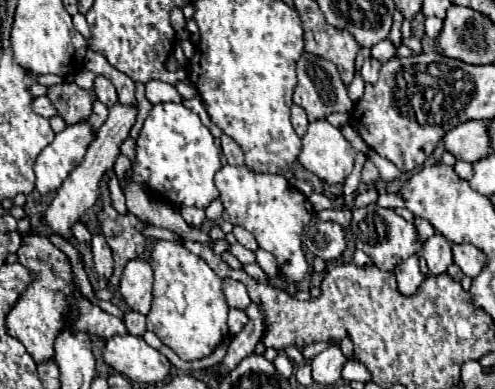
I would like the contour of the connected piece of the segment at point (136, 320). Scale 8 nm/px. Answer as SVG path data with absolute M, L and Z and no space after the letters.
M128 312L124 316L124 324L126 324L128 332L134 336L142 336L146 332L146 316L140 312Z

